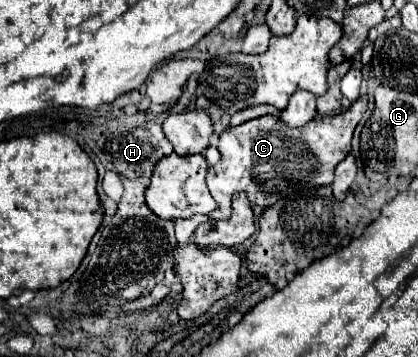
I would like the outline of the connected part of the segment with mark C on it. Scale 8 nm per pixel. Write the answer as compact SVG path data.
M361 96L357 102L351 104L347 112L331 114L331 116L317 116L301 128L289 128L277 116L261 116L245 124L229 126L227 130L223 130L219 134L219 144L217 144L221 152L221 160L209 166L207 170L207 188L217 202L217 210L211 214L211 218L215 220L225 218L231 212L231 196L235 192L245 192L247 198L255 206L267 208L267 206L273 206L279 198L289 196L291 192L301 192L307 188L331 184L335 166L339 164L339 160L343 160L351 152L351 136L353 136L355 126L363 118L365 110L367 110L367 96Z

